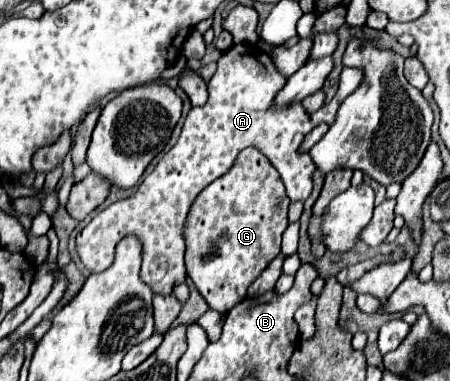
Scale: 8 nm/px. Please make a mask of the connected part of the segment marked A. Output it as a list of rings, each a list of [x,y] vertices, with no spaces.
[[[234,44],[220,54],[218,70],[208,82],[208,100],[204,106],[196,106],[188,112],[176,146],[170,148],[154,172],[144,178],[136,194],[98,212],[78,234],[76,250],[82,264],[90,272],[106,270],[112,262],[112,250],[116,244],[124,236],[134,234],[142,242],[142,282],[148,284],[154,294],[170,296],[174,286],[186,282],[184,226],[196,196],[210,182],[230,170],[240,150],[254,146],[276,166],[290,200],[306,200],[312,192],[312,174],[316,166],[308,154],[298,154],[298,146],[316,124],[332,124],[336,120],[336,110],[344,98],[360,86],[360,82],[362,70],[344,68],[336,95],[316,114],[308,114],[302,104],[274,108],[274,94],[286,84],[286,78],[274,68],[270,54],[262,48],[252,44]]]

